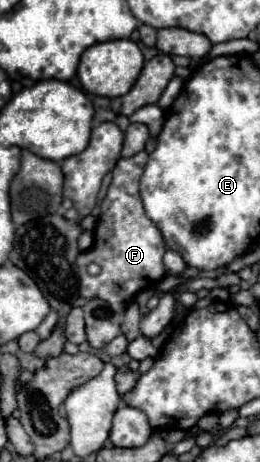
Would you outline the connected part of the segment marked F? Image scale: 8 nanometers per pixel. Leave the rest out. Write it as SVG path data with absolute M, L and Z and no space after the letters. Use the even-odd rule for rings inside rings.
M141 151L129 159L121 157L113 169L113 181L107 189L107 195L101 203L101 215L95 227L95 243L89 251L83 251L77 257L77 271L81 279L81 297L85 299L105 299L113 311L123 313L131 297L139 291L153 287L165 275L163 253L167 251L161 231L145 215L141 195L139 195L139 177L147 165L147 151ZM87 265L101 265L99 275L89 275Z

